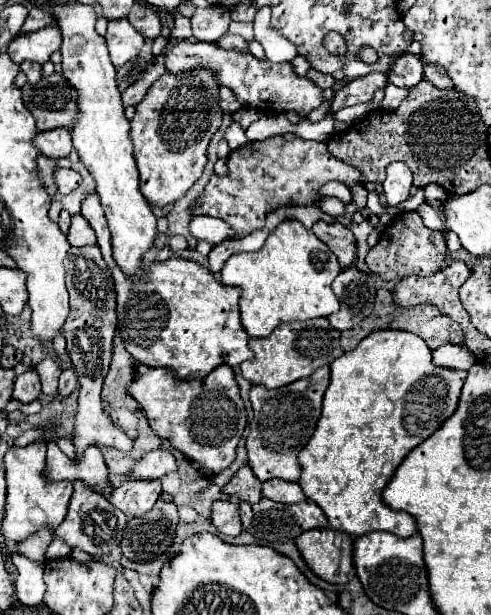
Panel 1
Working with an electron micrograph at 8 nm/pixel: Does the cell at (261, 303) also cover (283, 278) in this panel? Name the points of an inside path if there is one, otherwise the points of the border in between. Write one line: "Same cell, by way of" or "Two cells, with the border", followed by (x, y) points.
Same cell, by way of (271, 305)

